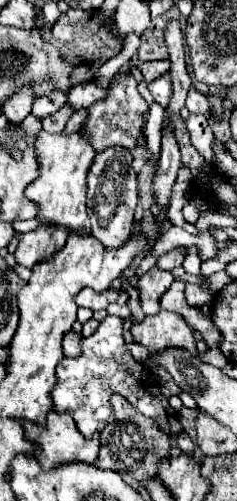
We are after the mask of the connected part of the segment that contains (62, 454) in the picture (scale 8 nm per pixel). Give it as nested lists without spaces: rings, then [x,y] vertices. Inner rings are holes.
[[[50,412],[48,414],[48,420],[46,420],[46,428],[38,426],[38,424],[32,424],[32,422],[26,422],[24,424],[24,430],[26,430],[26,436],[30,442],[34,442],[36,446],[40,446],[40,454],[36,456],[38,464],[44,468],[44,470],[52,470],[56,466],[62,466],[62,464],[70,464],[70,462],[86,462],[86,464],[94,464],[96,458],[98,458],[98,446],[100,446],[100,438],[98,434],[88,440],[84,438],[74,420],[68,416],[68,414],[56,414],[56,412]]]

